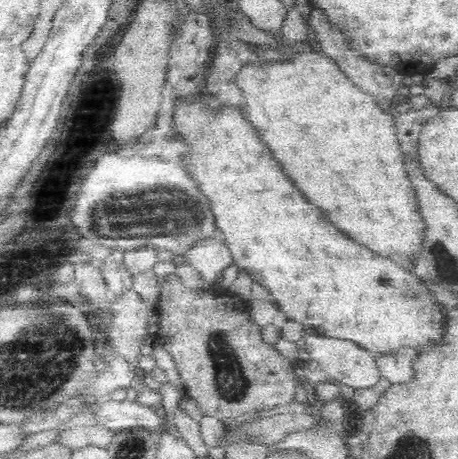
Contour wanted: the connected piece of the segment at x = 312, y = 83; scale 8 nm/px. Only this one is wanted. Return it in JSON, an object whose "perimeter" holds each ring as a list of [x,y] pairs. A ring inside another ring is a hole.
{"perimeter":[[[302,50],[302,52],[294,54],[294,56],[286,55],[282,56],[282,58],[276,58],[276,60],[273,60],[273,56],[266,55],[264,58],[261,57],[260,60],[247,61],[238,69],[235,82],[236,86],[242,90],[242,96],[246,98],[246,108],[248,108],[250,122],[260,130],[262,140],[272,148],[274,156],[286,164],[284,168],[286,168],[286,173],[290,175],[290,179],[294,181],[294,184],[297,185],[312,204],[326,211],[326,215],[330,217],[330,221],[336,227],[341,228],[352,239],[366,244],[366,247],[376,250],[378,254],[382,254],[385,257],[388,257],[388,254],[396,254],[396,252],[406,256],[406,254],[412,254],[412,252],[418,250],[418,244],[422,240],[424,224],[420,222],[420,216],[416,212],[418,206],[414,206],[414,188],[412,188],[412,184],[410,184],[410,180],[406,176],[406,170],[404,170],[404,154],[397,139],[397,130],[392,113],[383,111],[374,97],[359,90],[345,76],[336,62],[322,51]]]}

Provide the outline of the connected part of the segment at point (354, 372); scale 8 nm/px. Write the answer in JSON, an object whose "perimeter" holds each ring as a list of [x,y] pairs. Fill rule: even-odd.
{"perimeter":[[[306,328],[300,345],[328,373],[333,382],[340,382],[357,389],[372,386],[379,379],[376,355],[352,341],[322,335],[314,328]]]}

